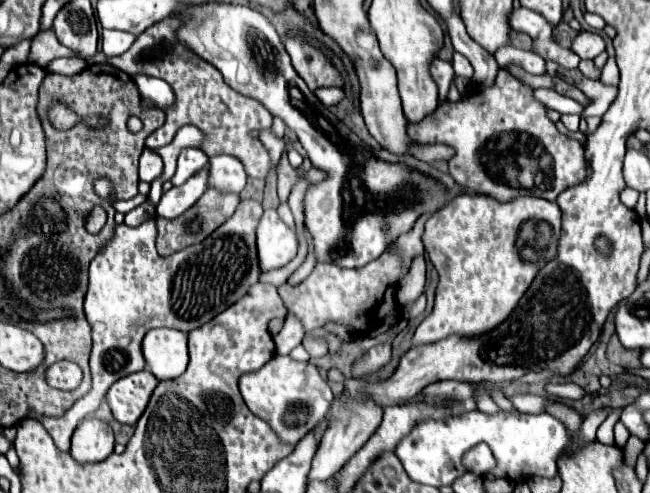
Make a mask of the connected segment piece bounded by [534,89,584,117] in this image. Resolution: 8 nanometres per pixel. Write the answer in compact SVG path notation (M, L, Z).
M534 89L534 95L536 95L536 101L544 103L548 109L554 109L558 113L576 113L580 117L584 113L584 107L580 103L576 103L566 95L556 93L554 89Z

